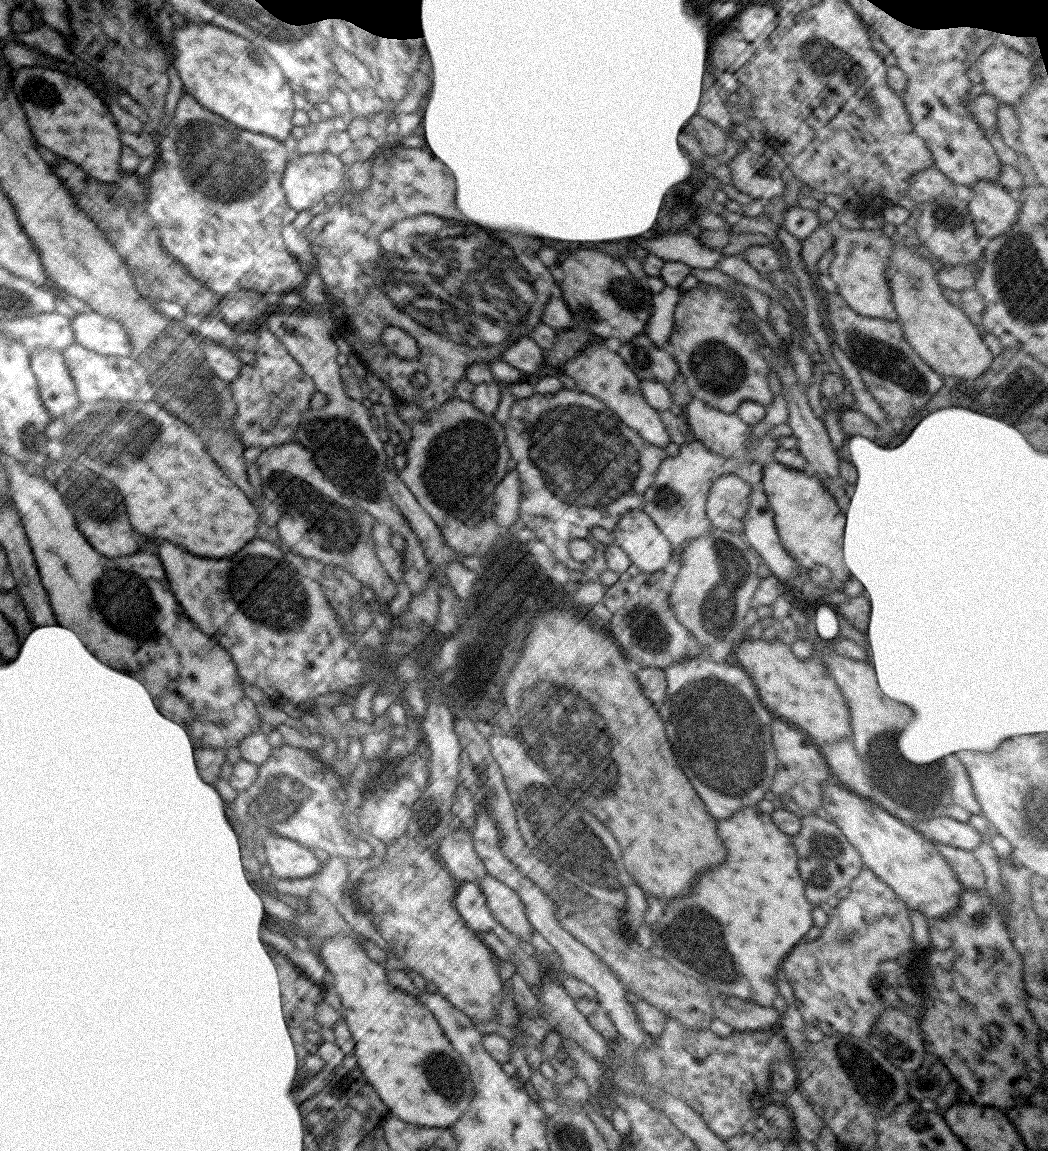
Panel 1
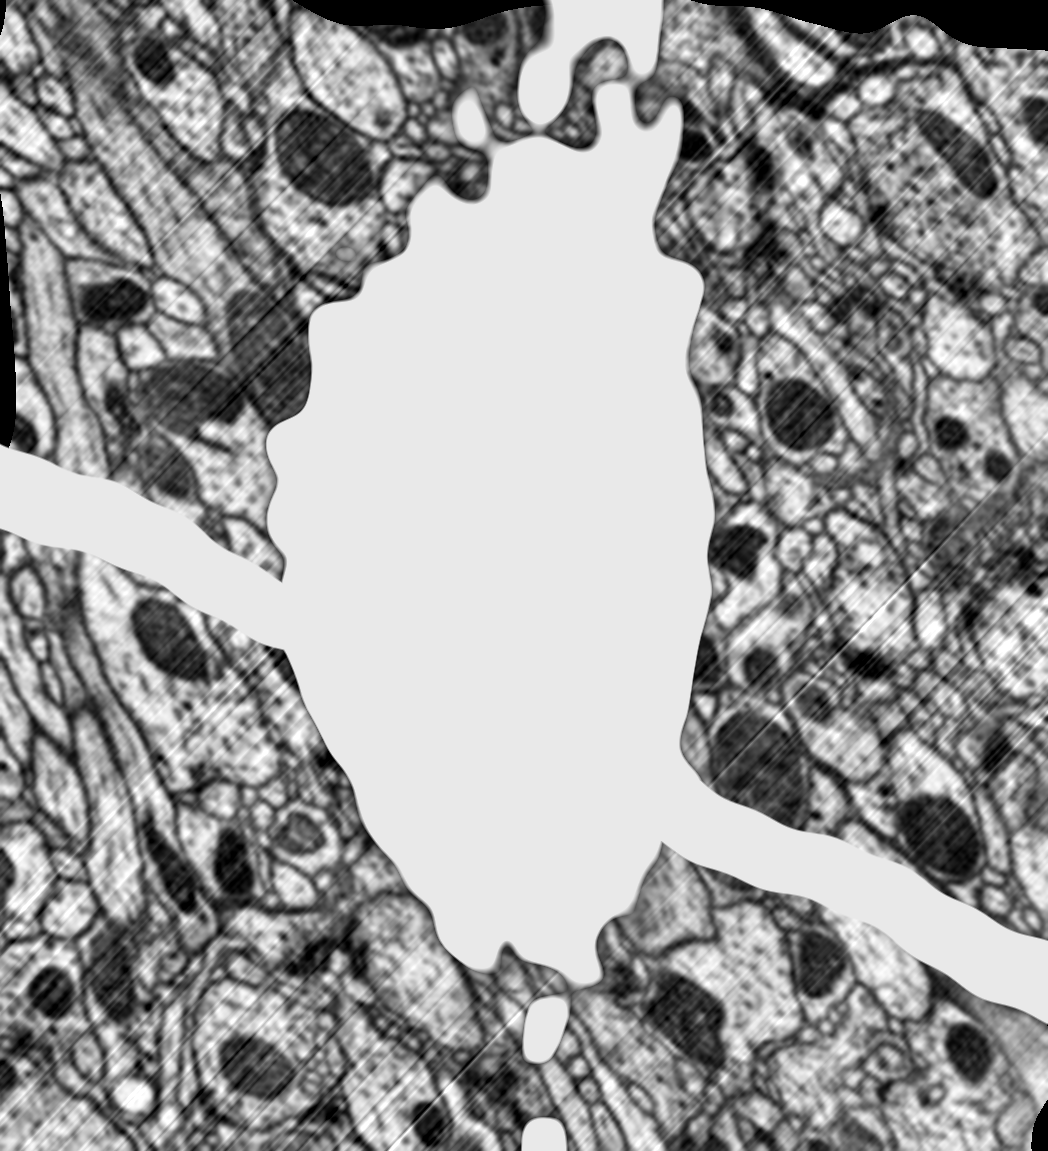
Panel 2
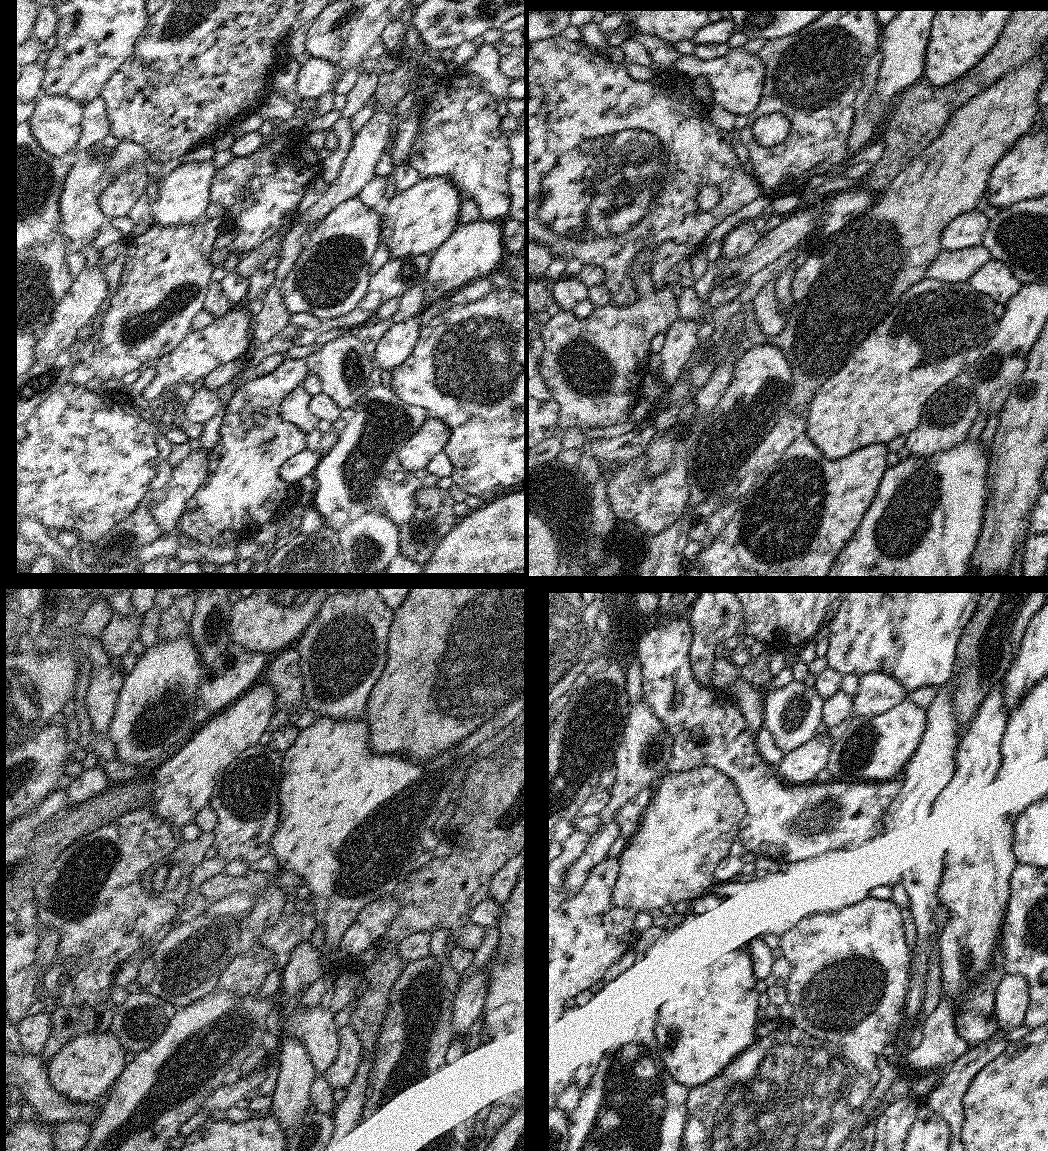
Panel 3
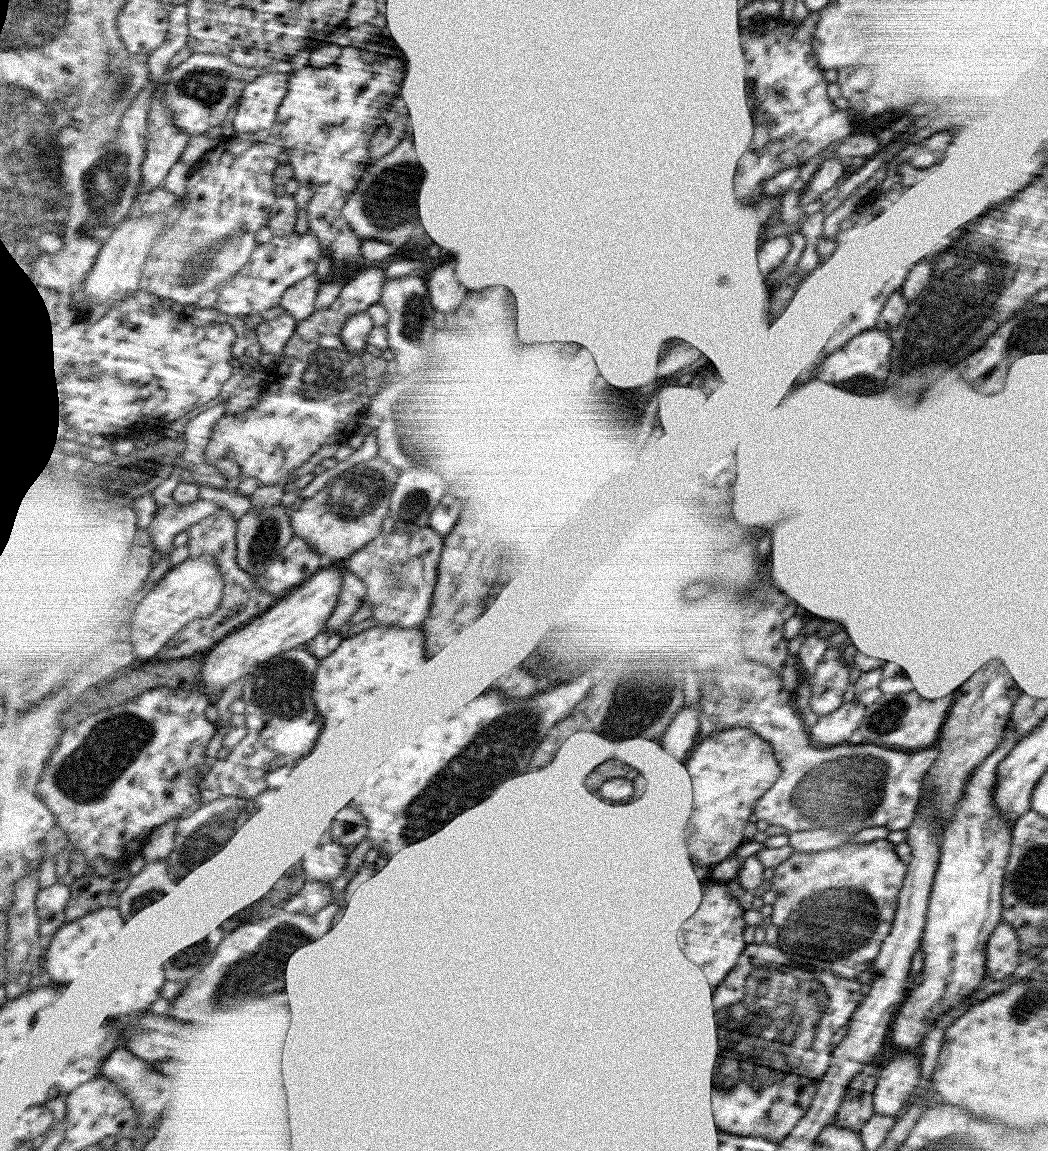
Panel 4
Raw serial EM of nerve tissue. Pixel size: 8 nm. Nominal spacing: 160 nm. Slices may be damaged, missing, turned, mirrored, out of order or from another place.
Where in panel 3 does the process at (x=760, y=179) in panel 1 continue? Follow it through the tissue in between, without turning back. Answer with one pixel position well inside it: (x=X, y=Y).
(x=315, y=77)

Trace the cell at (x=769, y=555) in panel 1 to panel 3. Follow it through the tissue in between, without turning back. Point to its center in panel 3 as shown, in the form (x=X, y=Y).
(x=295, y=409)

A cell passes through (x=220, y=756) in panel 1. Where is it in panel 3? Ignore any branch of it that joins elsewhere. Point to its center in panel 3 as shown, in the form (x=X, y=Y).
(x=876, y=694)

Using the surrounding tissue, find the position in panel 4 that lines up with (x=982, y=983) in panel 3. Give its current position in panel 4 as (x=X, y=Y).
(x=975, y=921)

